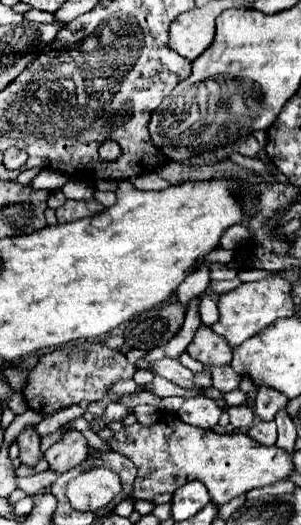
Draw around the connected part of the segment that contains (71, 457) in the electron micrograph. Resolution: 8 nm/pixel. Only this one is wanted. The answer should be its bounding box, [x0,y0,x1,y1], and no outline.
[44,430,90,472]

